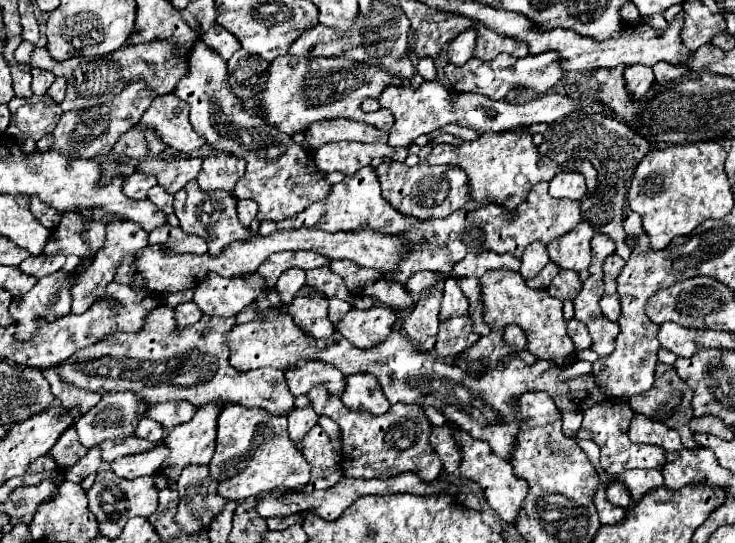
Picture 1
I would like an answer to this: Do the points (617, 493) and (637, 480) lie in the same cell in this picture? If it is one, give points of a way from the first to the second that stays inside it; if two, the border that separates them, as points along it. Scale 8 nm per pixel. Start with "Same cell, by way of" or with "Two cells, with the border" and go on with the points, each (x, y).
Two cells, with the border (617, 481), (620, 481), (620, 483), (624, 483), (624, 485), (626, 485), (626, 487), (630, 490), (633, 504)

